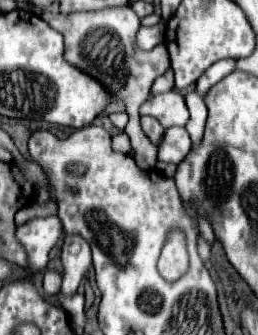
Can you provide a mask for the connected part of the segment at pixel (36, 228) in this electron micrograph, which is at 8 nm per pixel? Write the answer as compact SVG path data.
M57 216L31 218L23 226L17 226L19 242L27 248L28 264L26 271L37 273L49 262L49 250L59 240L63 228Z

